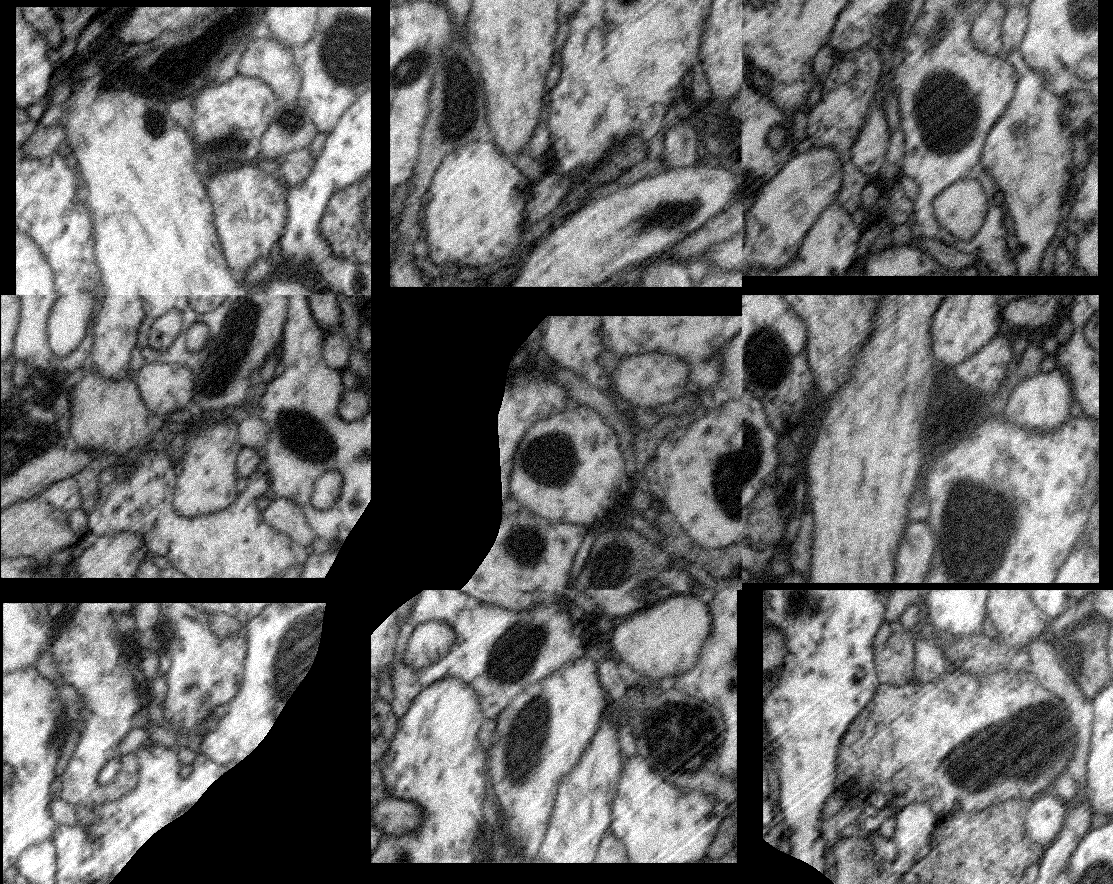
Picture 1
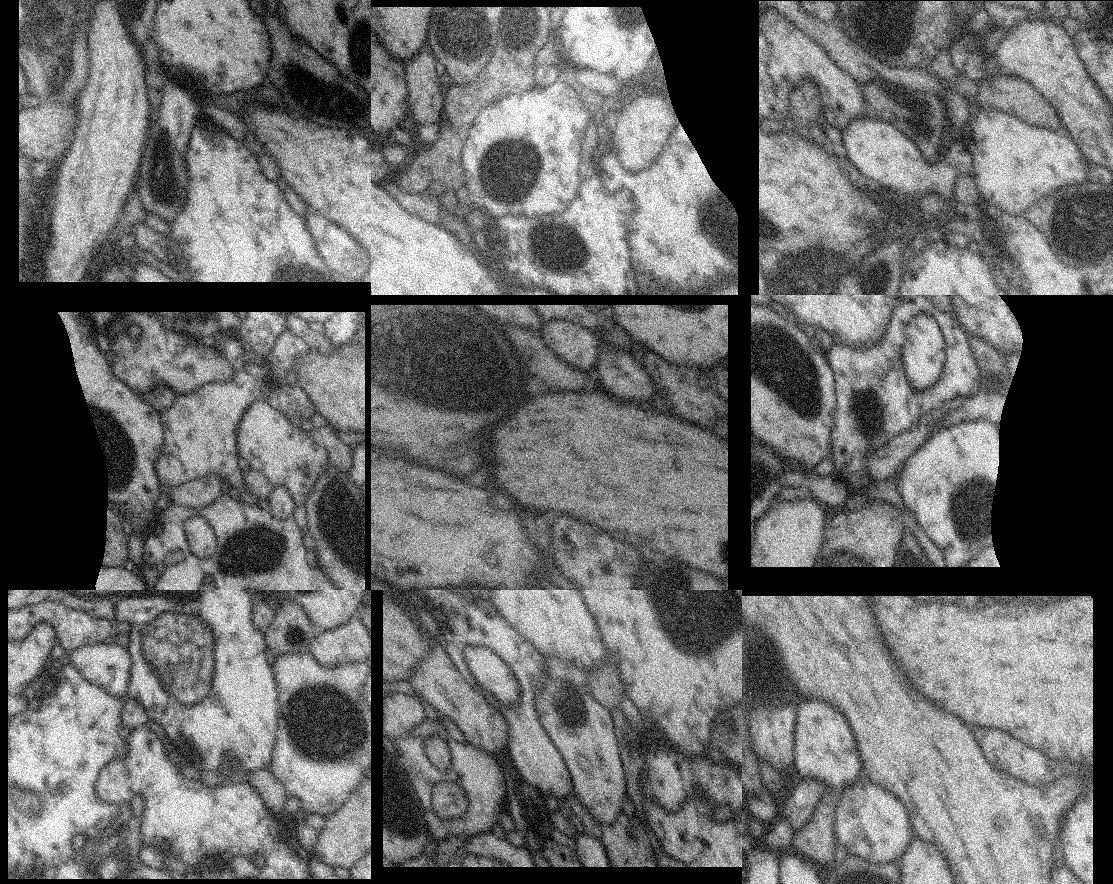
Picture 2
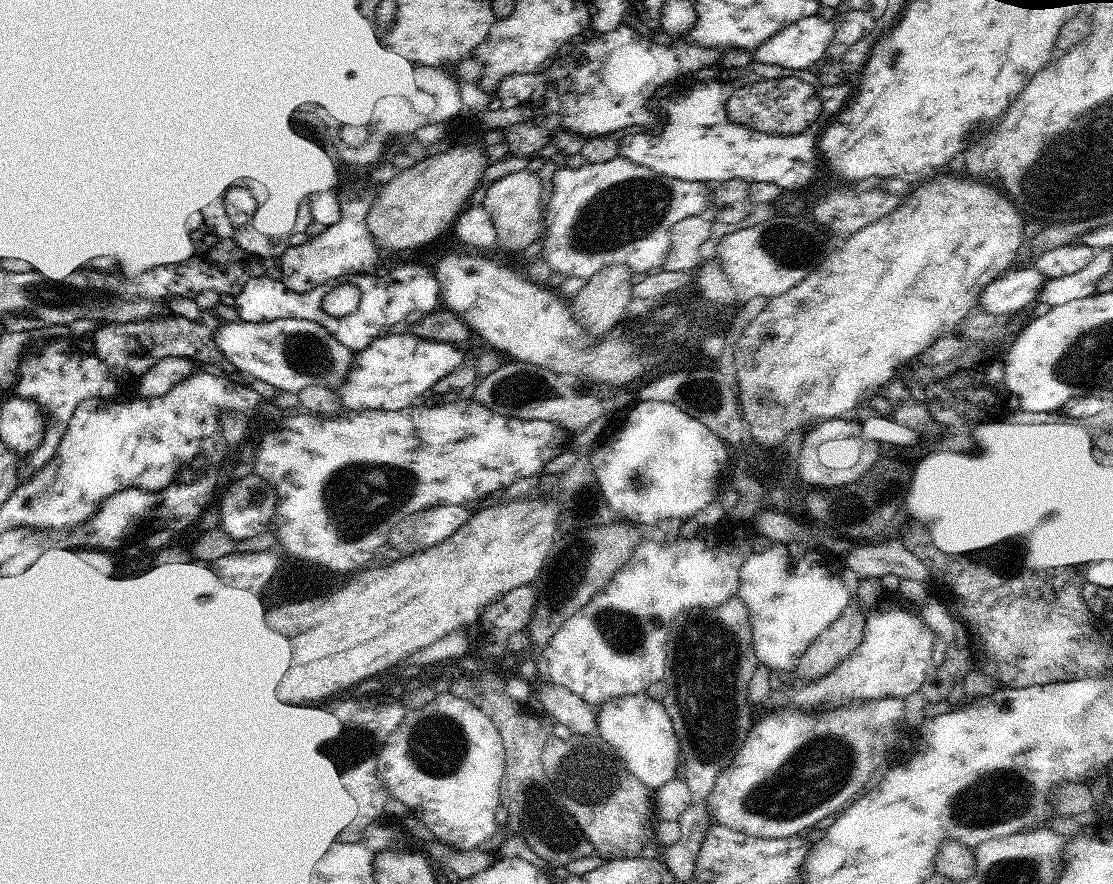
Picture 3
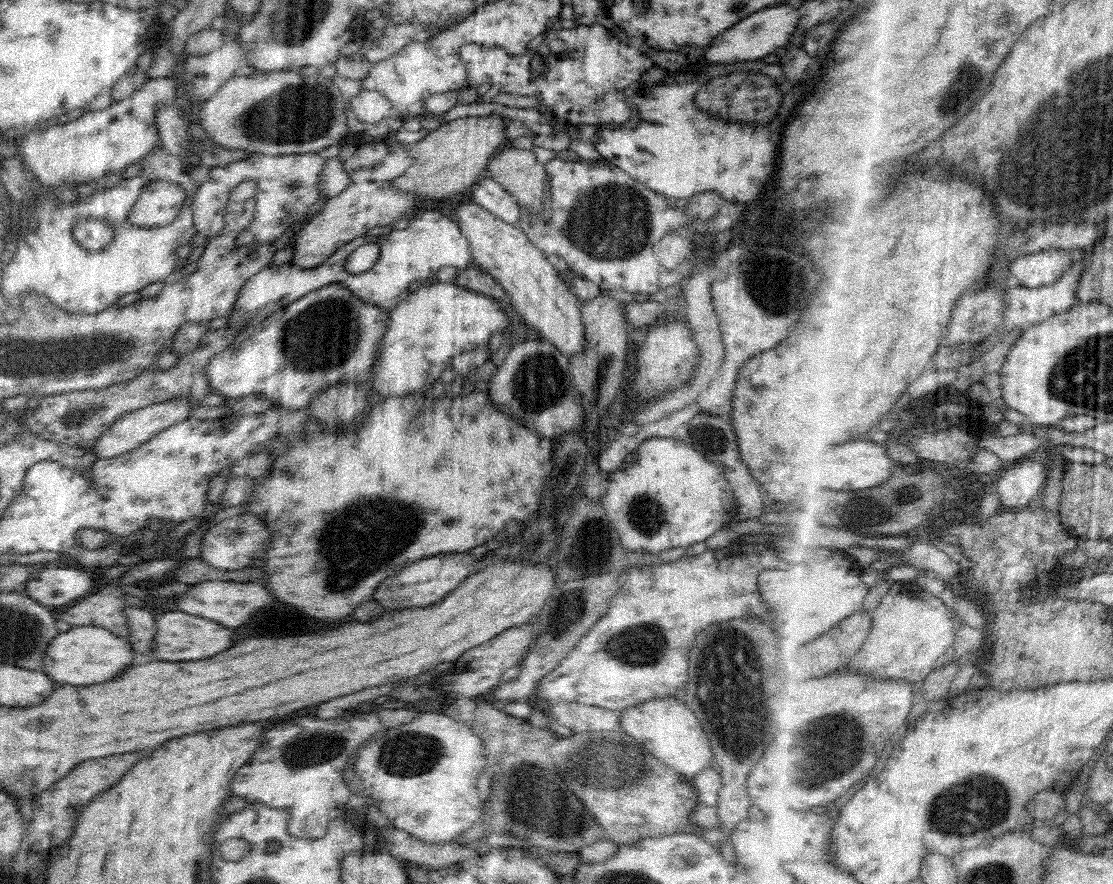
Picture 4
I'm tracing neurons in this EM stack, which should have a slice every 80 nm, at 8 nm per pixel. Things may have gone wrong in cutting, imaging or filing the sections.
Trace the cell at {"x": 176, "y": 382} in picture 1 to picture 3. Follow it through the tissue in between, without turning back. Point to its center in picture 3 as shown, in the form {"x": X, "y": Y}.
{"x": 325, "y": 210}

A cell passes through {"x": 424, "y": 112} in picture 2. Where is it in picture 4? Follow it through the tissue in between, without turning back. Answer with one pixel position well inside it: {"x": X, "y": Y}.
{"x": 581, "y": 719}

